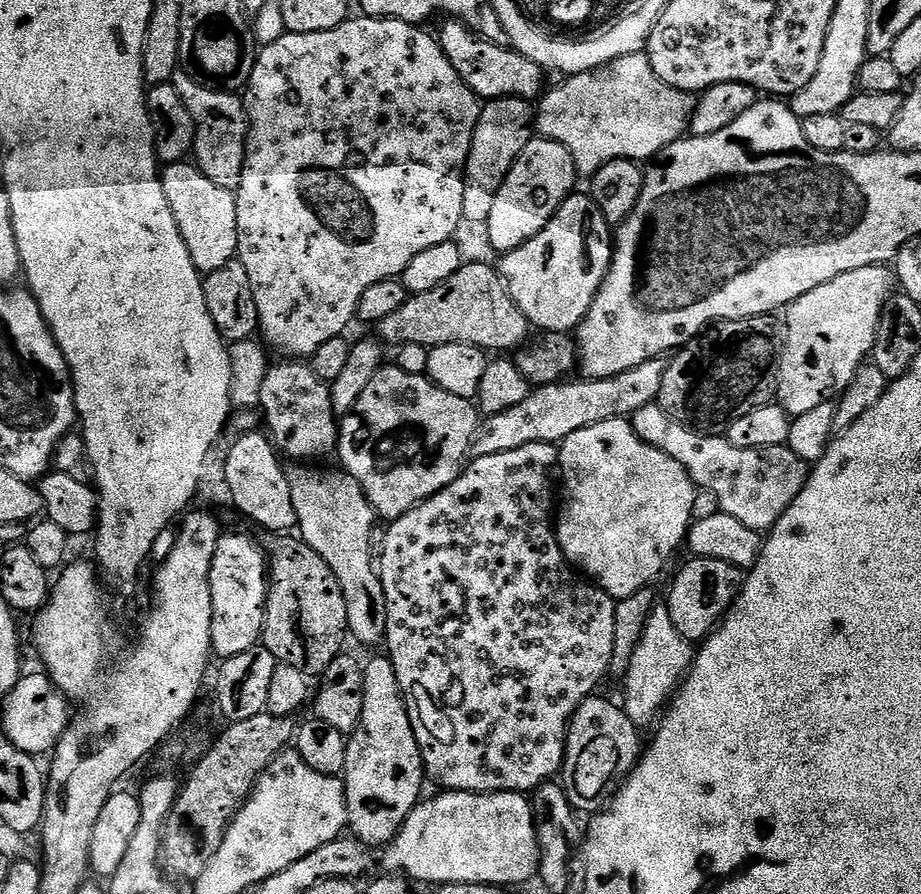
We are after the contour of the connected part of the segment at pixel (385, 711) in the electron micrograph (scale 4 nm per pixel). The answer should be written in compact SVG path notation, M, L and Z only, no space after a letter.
M380 654L364 664L364 697L360 724L348 736L346 766L342 773L348 828L365 846L387 846L400 833L410 810L422 799L426 773L424 759L410 722L408 703L400 693L394 666Z

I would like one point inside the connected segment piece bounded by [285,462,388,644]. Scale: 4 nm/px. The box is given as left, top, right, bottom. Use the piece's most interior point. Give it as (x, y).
(333, 512)

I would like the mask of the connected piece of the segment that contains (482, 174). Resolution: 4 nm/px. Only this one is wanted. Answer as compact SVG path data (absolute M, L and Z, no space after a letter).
M503 96L501 100L489 100L481 107L480 121L474 130L470 146L470 158L464 171L462 210L470 225L487 225L490 210L502 190L502 182L510 174L514 162L526 150L526 142L534 139L534 104L517 96Z

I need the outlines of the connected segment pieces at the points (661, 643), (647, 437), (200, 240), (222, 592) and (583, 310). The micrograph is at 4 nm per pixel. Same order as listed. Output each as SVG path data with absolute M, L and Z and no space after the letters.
M653 607L646 622L646 630L634 650L634 658L630 658L630 670L622 678L624 684L622 707L637 729L645 730L644 728L648 727L651 729L659 721L678 685L687 677L693 659L693 641L678 634L667 607Z
M659 402L642 406L631 417L630 423L646 443L655 444L663 452L679 460L682 467L688 469L688 473L701 489L709 488L716 495L717 502L720 503L717 504L719 511L738 518L740 522L746 522L750 530L761 534L767 533L778 522L778 518L786 514L790 502L798 498L798 494L804 488L804 483L810 475L809 465L786 446L770 446L762 449L734 446L734 442L730 442L727 435L709 434L707 431L697 430L693 425L667 412Z
M192 162L169 164L162 179L166 198L174 210L182 238L194 258L196 269L207 274L226 266L238 256L238 210L233 189L210 182L203 170Z
M225 531L220 537L218 542L218 550L214 550L214 562L210 566L210 602L214 610L214 618L211 622L211 638L212 638L212 651L221 661L234 658L234 654L243 654L246 650L257 647L261 643L264 634L264 607L268 601L268 581L270 579L270 560L260 549L260 544L252 536L247 536L244 532L228 532Z
M573 194L534 238L503 253L498 271L529 325L550 332L579 329L612 265L614 228L591 195Z

